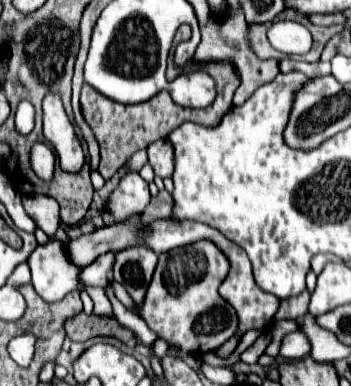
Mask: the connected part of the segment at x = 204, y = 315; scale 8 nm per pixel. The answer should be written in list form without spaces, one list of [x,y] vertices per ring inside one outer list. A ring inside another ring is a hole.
[[[198,240],[194,244],[160,254],[142,304],[136,304],[128,296],[126,288],[118,282],[114,282],[114,294],[124,306],[132,306],[132,310],[148,324],[148,328],[168,344],[178,344],[182,350],[202,356],[220,348],[220,344],[238,334],[238,316],[234,308],[218,294],[228,268],[228,256],[224,256],[224,252],[212,240]]]

